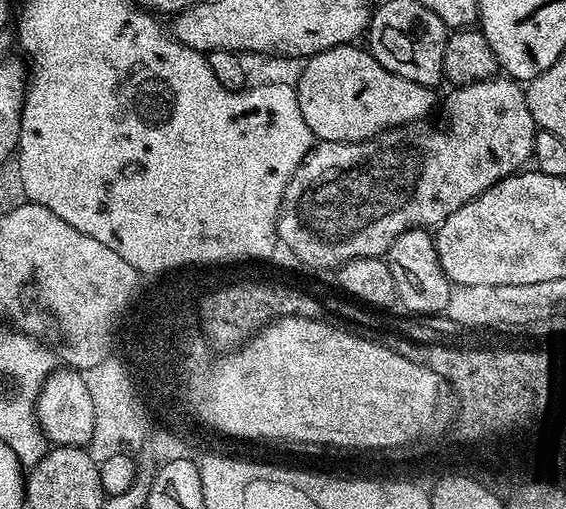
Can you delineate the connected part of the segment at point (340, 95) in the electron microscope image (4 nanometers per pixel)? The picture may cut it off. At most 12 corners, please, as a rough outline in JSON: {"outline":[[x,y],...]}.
{"outline":[[358,44],[305,59],[302,122],[365,142],[435,113],[435,91]]}

